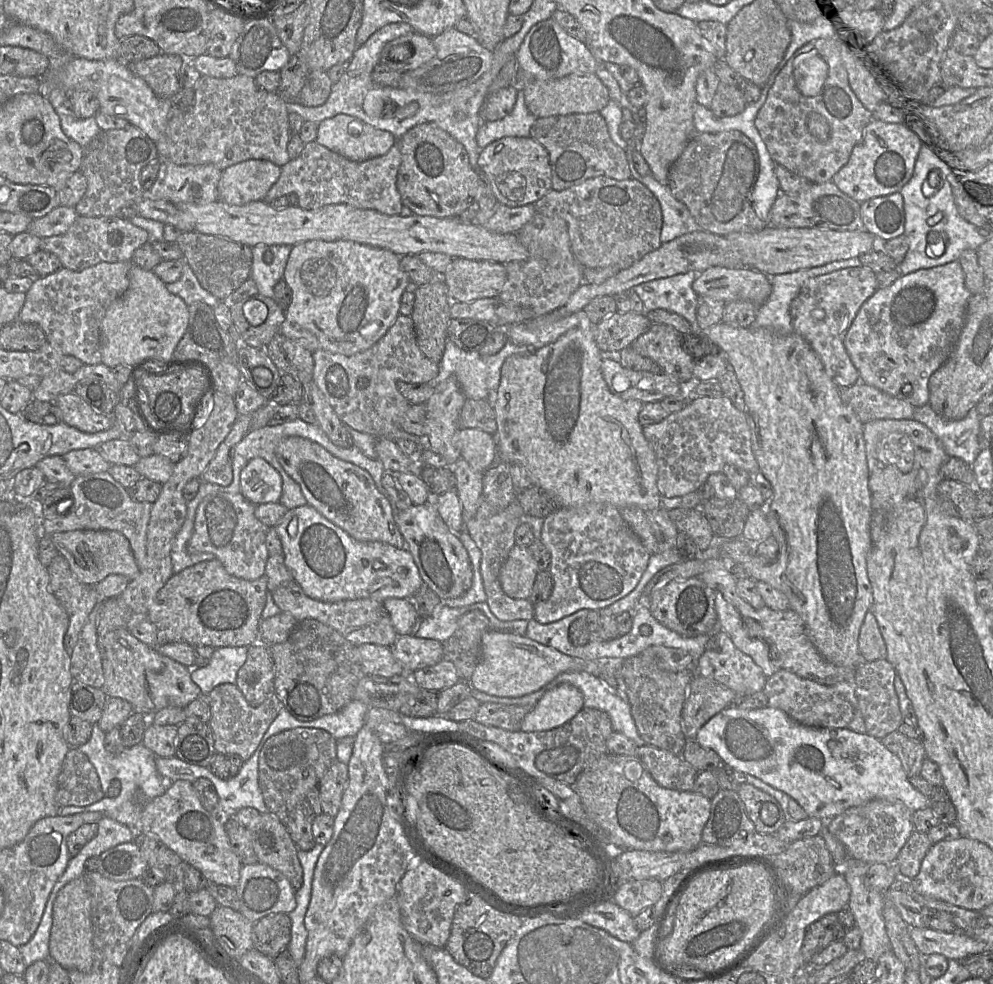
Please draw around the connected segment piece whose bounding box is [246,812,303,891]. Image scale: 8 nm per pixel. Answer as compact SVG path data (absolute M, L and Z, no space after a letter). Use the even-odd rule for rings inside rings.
M263 813L252 826L247 826L258 862L284 874L295 891L303 884L303 869L298 848L284 823L273 813Z

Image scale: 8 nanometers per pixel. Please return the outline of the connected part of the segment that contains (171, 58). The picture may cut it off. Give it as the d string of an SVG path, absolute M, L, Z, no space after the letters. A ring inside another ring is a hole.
M161 53L131 62L128 67L162 99L169 99L183 88L183 58L179 55Z

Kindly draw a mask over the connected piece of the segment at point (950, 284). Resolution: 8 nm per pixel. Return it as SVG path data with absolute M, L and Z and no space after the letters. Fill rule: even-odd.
M958 260L921 268L901 275L890 286L878 288L860 307L844 338L845 349L860 374L860 381L873 386L914 407L929 403L929 380L951 355L965 324L968 301L971 297L964 281ZM905 384L912 386L911 393L903 393Z

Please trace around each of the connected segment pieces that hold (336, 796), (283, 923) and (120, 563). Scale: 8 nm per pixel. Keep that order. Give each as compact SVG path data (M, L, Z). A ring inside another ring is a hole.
M337 759L331 764L318 784L324 813L335 818L341 807L342 796L348 782L348 765Z
M272 913L253 925L252 940L254 948L265 956L275 959L291 940L292 922L289 914Z
M73 530L56 532L51 540L59 554L69 563L76 578L89 586L103 581L107 576L120 574L130 581L135 579L140 568L135 561L128 539L118 531L112 530Z

